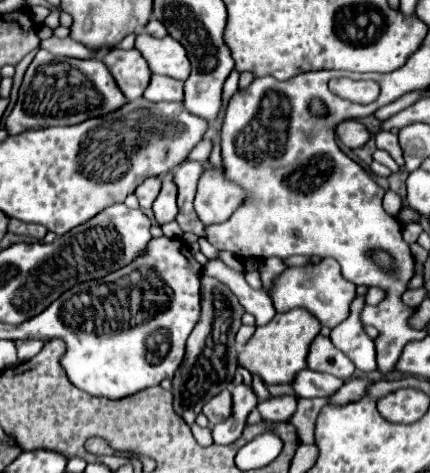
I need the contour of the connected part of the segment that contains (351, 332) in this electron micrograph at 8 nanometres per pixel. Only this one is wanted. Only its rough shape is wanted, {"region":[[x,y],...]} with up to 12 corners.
{"region":[[364,296],[350,316],[332,328],[330,340],[360,372],[378,370],[374,342],[358,318]]}

